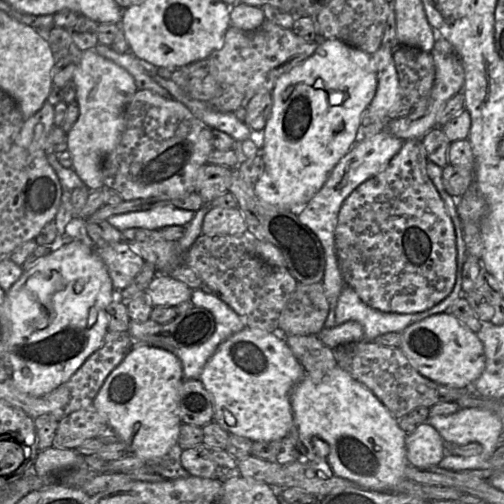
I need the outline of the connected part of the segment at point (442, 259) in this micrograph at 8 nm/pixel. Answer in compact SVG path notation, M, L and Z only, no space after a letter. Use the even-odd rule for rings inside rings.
M421 138L405 140L401 150L392 158L387 167L358 186L344 201L338 214L335 229L335 246L345 285L352 288L367 306L381 312L410 314L426 311L443 301L455 287L457 274L455 227L446 210L443 199L427 174L428 162Z

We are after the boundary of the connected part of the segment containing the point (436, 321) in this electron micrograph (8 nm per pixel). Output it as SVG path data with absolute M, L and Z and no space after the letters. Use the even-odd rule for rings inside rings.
M448 313L433 315L405 328L401 332L400 349L422 376L442 385L458 388L473 386L486 367L483 343Z

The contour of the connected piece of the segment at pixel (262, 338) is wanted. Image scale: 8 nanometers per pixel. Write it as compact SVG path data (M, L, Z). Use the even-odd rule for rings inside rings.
M247 327L218 347L199 379L211 394L216 423L230 434L271 443L290 435L291 394L304 377L304 368L281 334Z

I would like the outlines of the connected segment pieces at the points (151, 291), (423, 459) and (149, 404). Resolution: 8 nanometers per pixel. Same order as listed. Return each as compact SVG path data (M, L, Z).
M156 274L145 290L153 307L177 307L191 300L193 290L167 274Z
M424 423L406 437L406 457L417 468L438 466L446 456L446 442L430 424Z
M135 345L110 373L93 402L93 408L125 443L129 454L153 462L178 443L182 363L172 352L150 345Z

